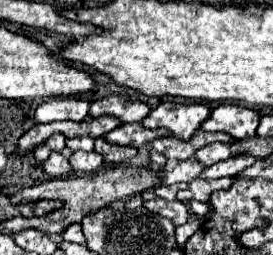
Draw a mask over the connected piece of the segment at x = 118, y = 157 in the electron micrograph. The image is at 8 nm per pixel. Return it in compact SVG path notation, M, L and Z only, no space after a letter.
M102 137L96 139L96 149L94 151L100 153L106 163L116 163L116 165L136 157L136 149L134 147L122 147L122 145L106 143L106 139L102 139Z

